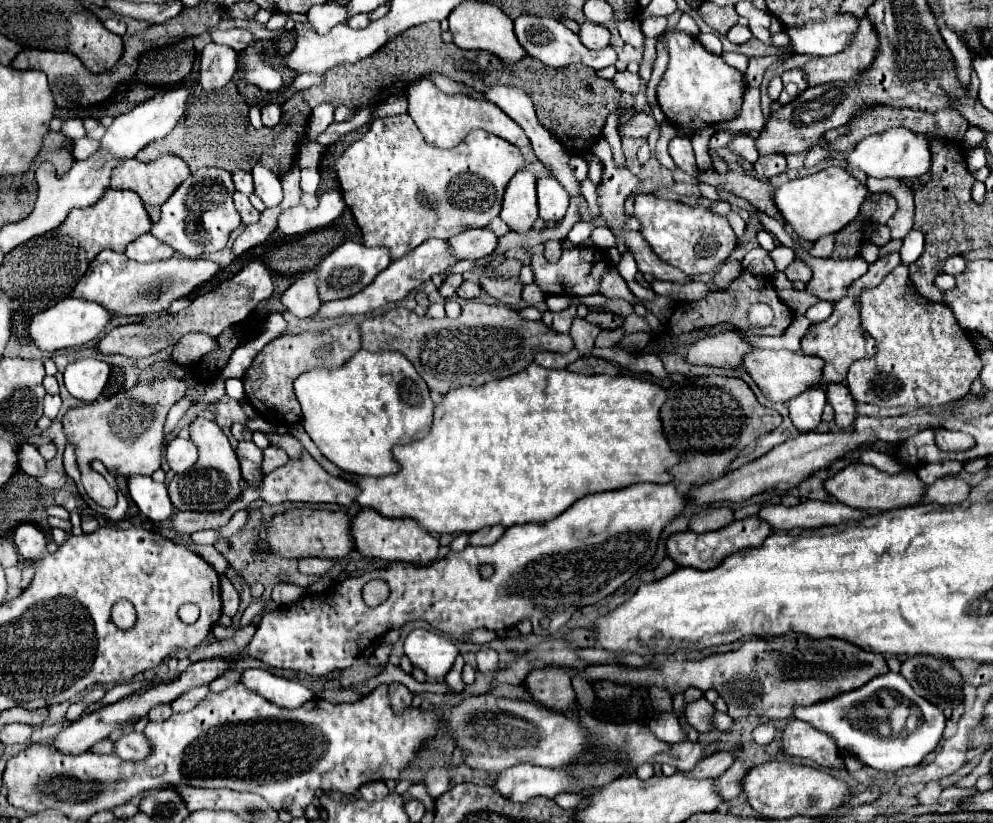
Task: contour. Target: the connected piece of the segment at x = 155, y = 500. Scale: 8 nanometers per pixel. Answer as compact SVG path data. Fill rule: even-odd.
M131 476L127 486L133 502L149 520L163 522L173 514L173 504L163 482L155 482L151 476Z

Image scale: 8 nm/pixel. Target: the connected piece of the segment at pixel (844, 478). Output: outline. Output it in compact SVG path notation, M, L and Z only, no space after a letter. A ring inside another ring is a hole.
M849 464L835 476L825 480L825 490L829 496L839 500L841 504L847 504L851 508L859 508L865 512L885 512L901 506L915 506L923 500L925 484L917 478L913 472L899 472L899 474L887 474L877 470L869 464Z

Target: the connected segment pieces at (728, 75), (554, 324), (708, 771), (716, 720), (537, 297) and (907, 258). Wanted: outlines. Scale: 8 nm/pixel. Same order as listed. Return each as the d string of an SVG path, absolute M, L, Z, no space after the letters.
M667 30L663 40L669 52L669 66L657 86L657 100L667 120L675 126L697 132L701 126L735 118L741 110L745 92L743 74L729 66L721 56L705 50L703 44L687 32Z
M573 297L571 301L571 306L567 308L567 310L563 310L563 312L543 312L543 324L545 326L549 326L549 328L553 328L555 332L569 332L569 328L571 328L571 324L573 324L573 320L575 320L577 308L581 305L581 299L577 297Z
M721 750L721 752L711 754L709 758L701 760L701 762L691 770L691 776L695 776L695 778L717 778L717 776L721 776L733 762L735 762L733 754L731 754L729 750Z
M715 712L713 714L713 728L711 730L719 730L719 732L729 732L733 726L733 718L724 712Z
M535 283L524 285L522 289L522 298L527 302L527 304L537 304L541 300L545 300L545 296L541 294L541 290L535 286Z
M911 230L901 244L901 262L909 266L921 256L921 252L923 252L923 236L919 230Z

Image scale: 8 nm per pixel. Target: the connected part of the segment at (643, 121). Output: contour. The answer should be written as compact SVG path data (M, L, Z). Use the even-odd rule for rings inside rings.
M635 114L633 118L629 118L629 122L621 128L621 136L649 136L655 128L659 128L659 124L655 122L653 116L649 114Z

